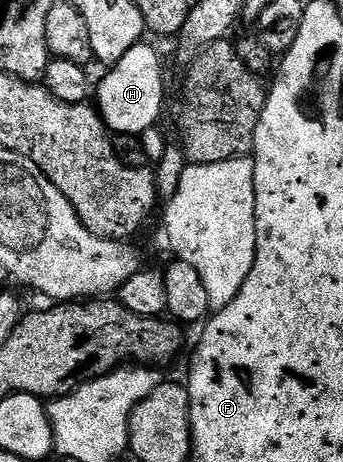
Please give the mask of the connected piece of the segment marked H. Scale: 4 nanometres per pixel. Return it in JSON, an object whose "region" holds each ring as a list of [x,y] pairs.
{"region":[[[138,43],[116,61],[109,73],[95,89],[95,108],[105,120],[105,126],[114,134],[145,132],[161,117],[161,108],[165,105],[165,69],[161,66],[161,57],[146,43]]]}

